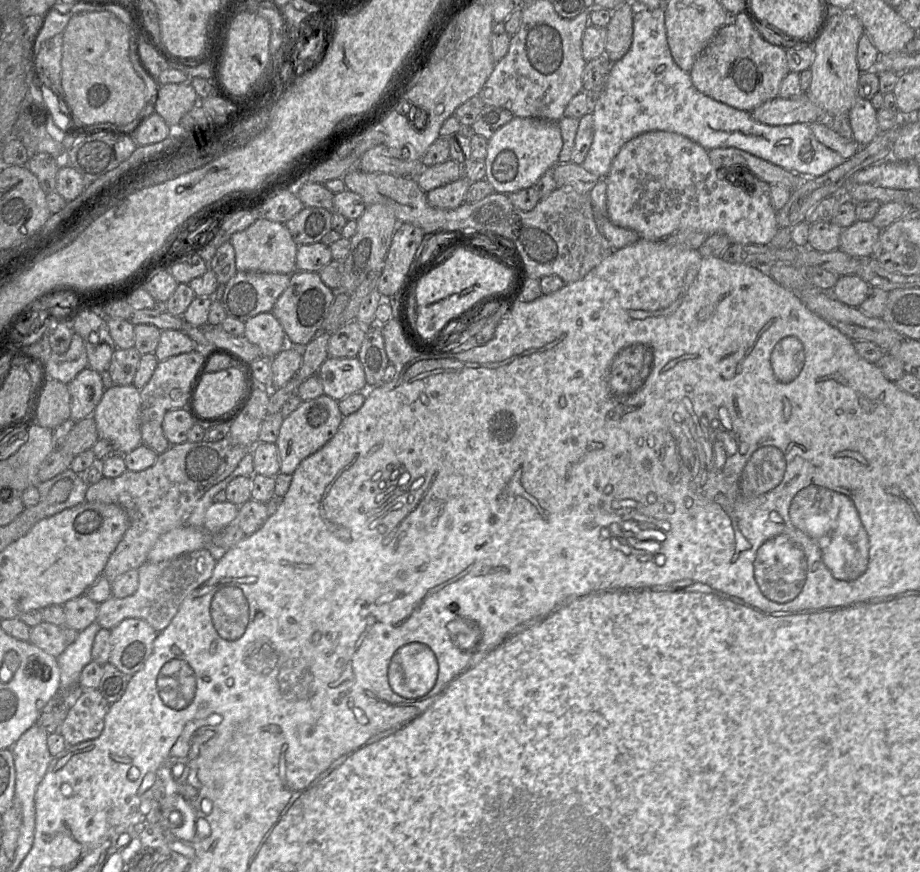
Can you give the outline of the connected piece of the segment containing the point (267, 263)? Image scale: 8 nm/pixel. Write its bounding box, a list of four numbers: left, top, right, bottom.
[229,218,298,274]

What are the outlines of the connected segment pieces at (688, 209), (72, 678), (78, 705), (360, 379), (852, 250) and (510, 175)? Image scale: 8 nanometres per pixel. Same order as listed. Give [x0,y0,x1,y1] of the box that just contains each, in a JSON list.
[[607,132,779,245],[57,621,102,693],[58,689,110,746],[318,357,368,401],[839,221,881,257],[486,117,562,194]]

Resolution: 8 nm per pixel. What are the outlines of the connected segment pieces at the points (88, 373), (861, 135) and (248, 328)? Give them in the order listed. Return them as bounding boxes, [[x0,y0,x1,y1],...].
[[67,367,105,422],[847,97,879,146],[244,312,288,359]]

